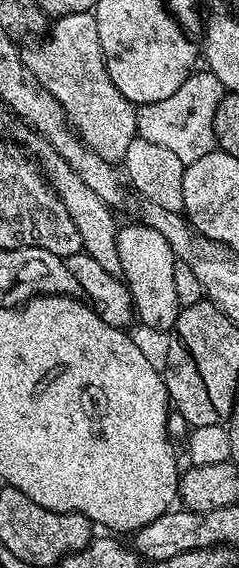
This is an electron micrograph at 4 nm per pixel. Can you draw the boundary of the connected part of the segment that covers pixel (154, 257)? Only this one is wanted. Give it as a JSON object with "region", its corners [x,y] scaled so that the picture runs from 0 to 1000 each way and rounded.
{"region":[[[561,391],[540,398],[510,396],[490,407],[485,440],[498,444],[506,486],[540,509],[561,535],[561,551],[632,581],[703,586],[720,583],[732,563],[745,562],[753,539],[732,509],[728,465],[736,454],[715,444],[715,433],[686,421],[661,403],[603,396],[594,391]]]}

